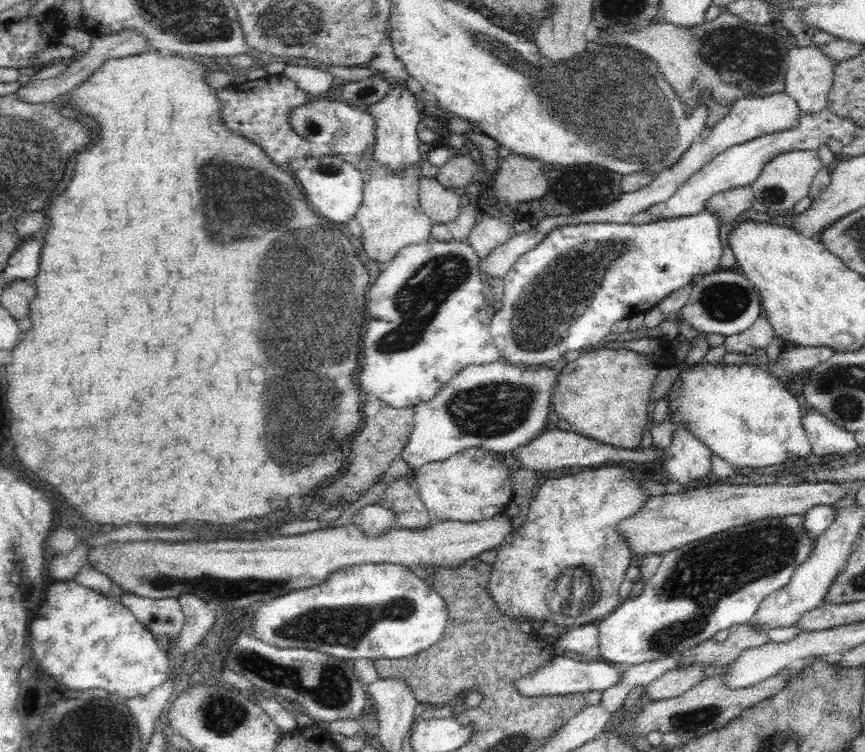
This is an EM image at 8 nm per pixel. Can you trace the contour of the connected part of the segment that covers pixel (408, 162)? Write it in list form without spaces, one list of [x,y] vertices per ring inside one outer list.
[[[398,86],[396,90],[391,90],[366,110],[375,118],[376,123],[376,144],[373,146],[374,152],[371,161],[378,162],[382,168],[385,166],[411,167],[422,163],[425,159],[419,152],[421,143],[417,135],[417,126],[421,122],[422,113],[414,95],[410,95],[410,93],[407,86]]]

